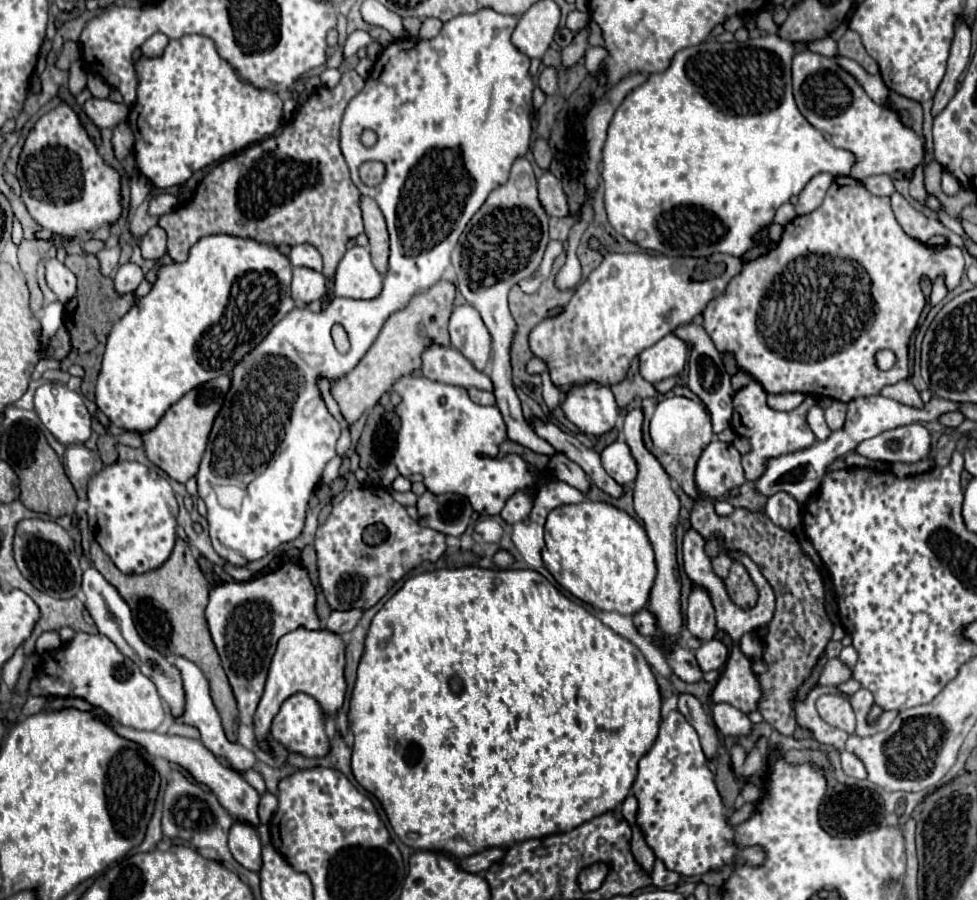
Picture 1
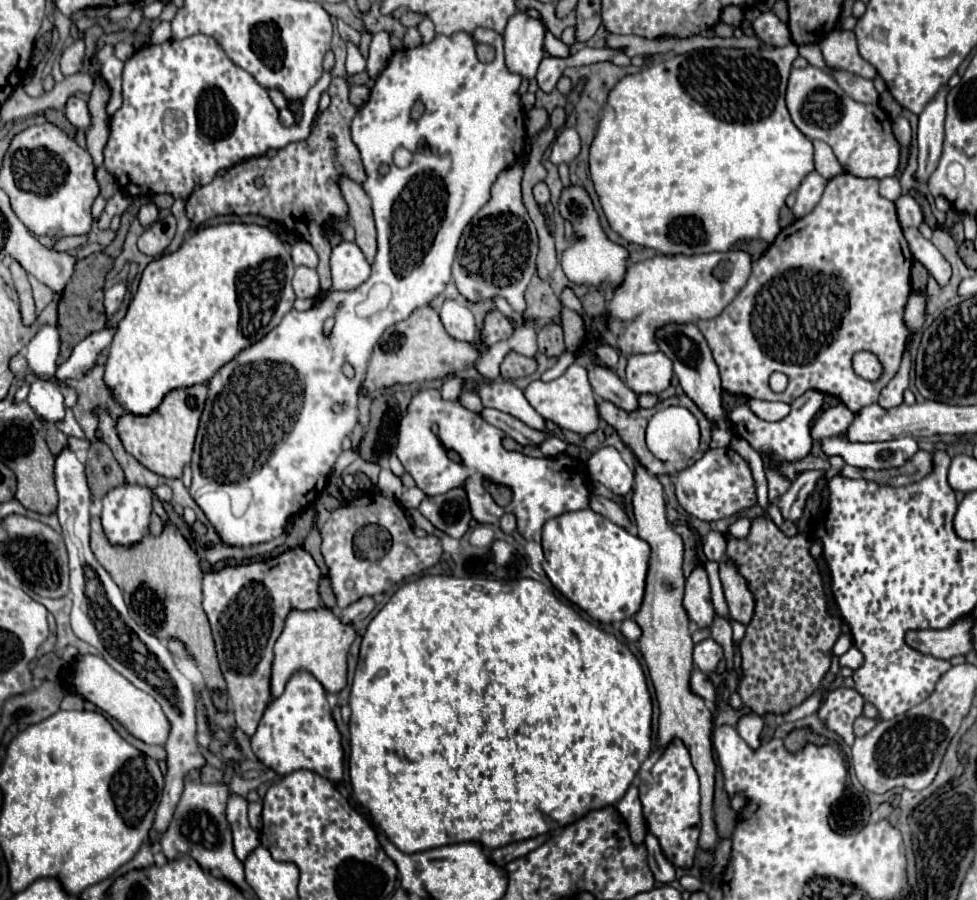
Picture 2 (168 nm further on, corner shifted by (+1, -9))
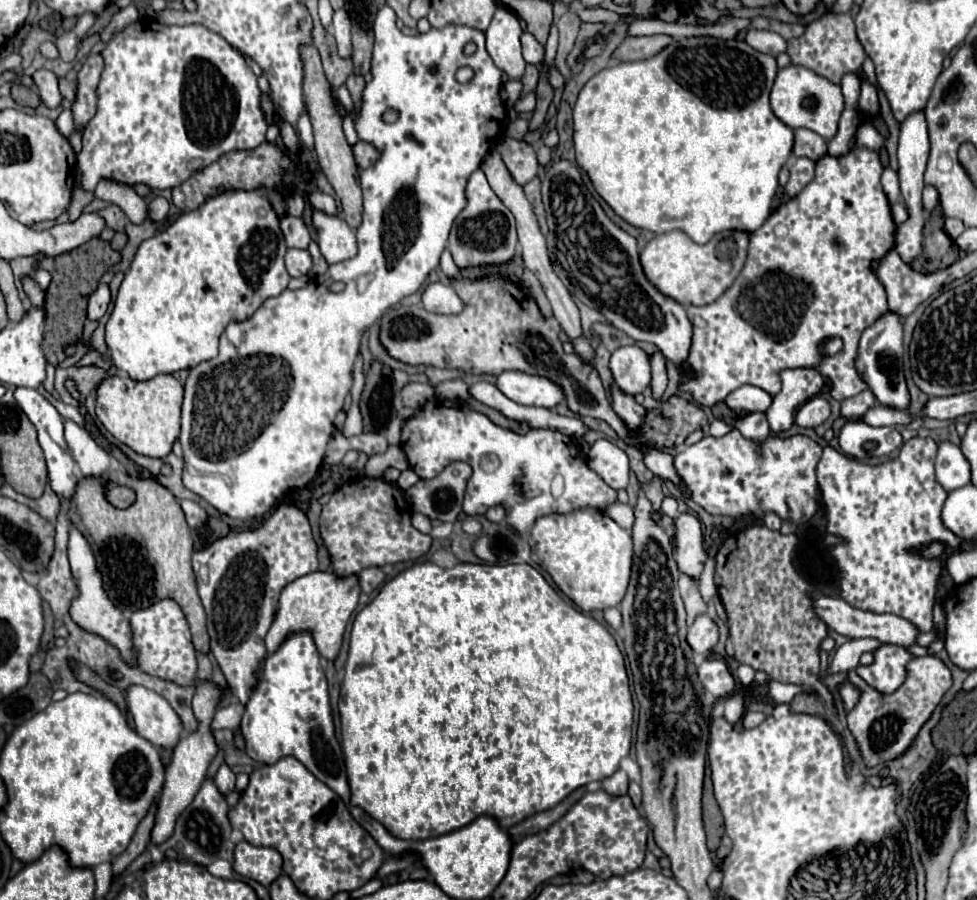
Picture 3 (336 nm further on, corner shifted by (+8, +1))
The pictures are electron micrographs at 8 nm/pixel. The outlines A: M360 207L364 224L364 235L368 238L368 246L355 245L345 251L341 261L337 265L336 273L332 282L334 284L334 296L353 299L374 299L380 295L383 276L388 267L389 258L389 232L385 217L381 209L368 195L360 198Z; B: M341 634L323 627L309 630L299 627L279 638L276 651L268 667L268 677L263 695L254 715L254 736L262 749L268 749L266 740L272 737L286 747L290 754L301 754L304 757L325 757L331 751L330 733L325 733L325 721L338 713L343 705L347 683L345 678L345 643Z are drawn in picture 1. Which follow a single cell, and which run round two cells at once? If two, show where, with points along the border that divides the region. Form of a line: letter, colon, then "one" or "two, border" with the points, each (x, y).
A: two, border (368, 246), (372, 264), (384, 275)
B: two, border (327, 718), (310, 694), (294, 692), (280, 705), (272, 718), (270, 735)

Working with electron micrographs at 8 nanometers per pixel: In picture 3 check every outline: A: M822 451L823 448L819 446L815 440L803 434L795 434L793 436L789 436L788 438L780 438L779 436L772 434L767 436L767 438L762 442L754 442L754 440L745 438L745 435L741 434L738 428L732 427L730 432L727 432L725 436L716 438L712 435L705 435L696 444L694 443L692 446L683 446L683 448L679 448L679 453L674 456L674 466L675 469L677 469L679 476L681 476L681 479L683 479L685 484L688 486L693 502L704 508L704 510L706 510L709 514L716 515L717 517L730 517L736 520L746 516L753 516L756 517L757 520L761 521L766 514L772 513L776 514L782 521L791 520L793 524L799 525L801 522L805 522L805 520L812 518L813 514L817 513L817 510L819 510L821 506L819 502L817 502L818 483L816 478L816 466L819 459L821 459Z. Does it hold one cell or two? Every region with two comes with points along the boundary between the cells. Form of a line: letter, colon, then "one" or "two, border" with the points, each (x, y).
A: one

